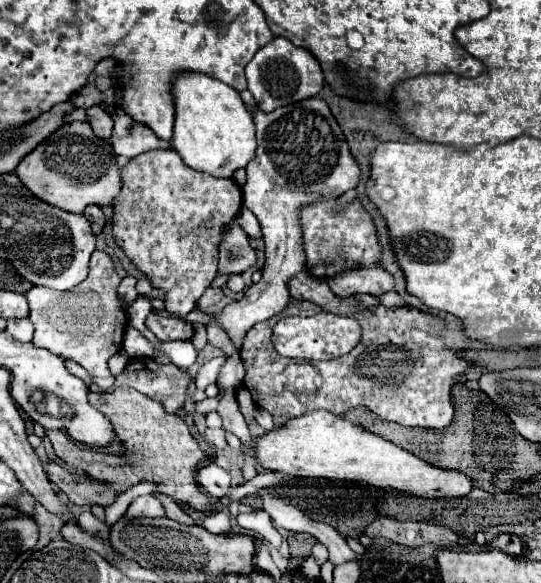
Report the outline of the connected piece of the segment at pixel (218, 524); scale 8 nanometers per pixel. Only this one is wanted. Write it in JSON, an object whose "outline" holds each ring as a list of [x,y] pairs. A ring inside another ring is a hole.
{"outline":[[[222,497],[222,511],[208,515],[202,521],[202,527],[206,527],[210,533],[226,533],[230,531],[230,513],[228,513],[228,501]]]}

